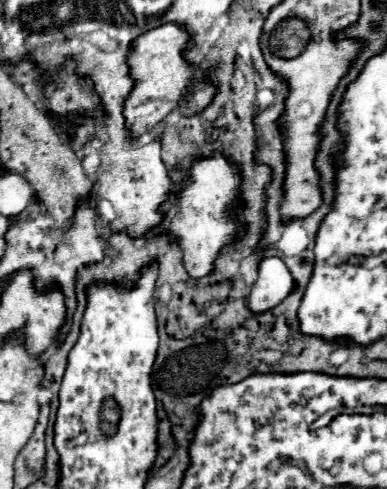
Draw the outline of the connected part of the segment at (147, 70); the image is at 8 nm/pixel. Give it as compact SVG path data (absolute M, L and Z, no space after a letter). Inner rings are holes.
M164 23L156 29L146 31L134 41L128 63L132 77L136 79L136 87L132 89L124 105L126 127L132 131L132 135L144 135L172 111L180 111L182 115L200 115L214 101L218 87L210 79L208 69L198 75L198 69L184 57L190 49L188 39L190 35L186 27L178 23Z

